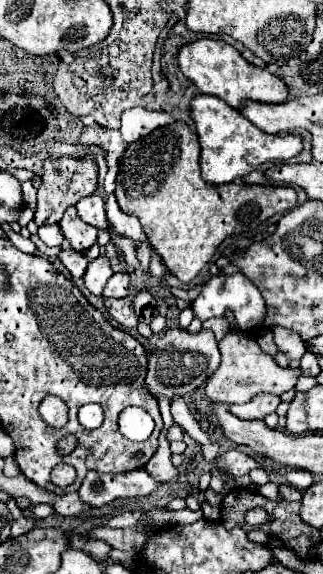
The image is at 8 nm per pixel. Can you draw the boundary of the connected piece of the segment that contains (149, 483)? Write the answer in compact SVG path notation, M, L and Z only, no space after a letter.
M144 468L126 472L122 476L110 476L96 470L90 470L82 480L78 496L88 506L106 506L118 498L134 498L152 494L160 482L150 476Z

